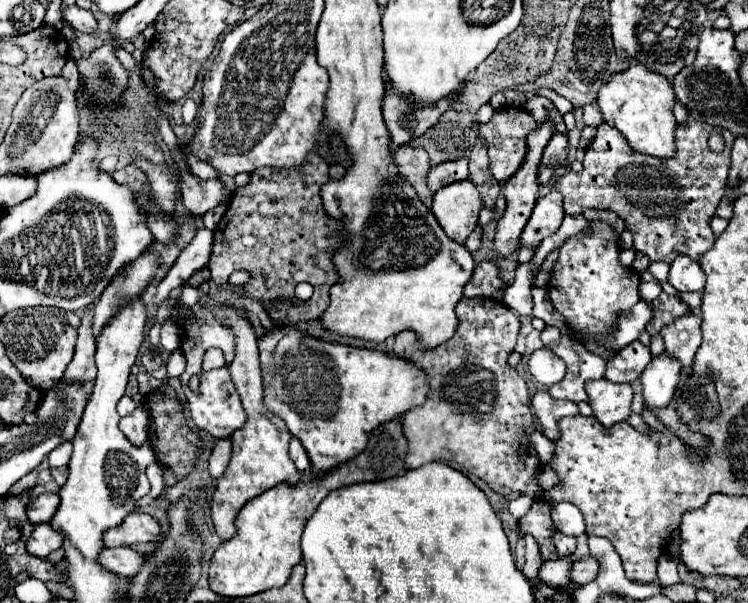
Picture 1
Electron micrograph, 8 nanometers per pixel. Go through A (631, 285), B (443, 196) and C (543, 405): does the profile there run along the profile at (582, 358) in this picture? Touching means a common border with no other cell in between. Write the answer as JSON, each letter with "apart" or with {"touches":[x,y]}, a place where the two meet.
{"A":{"touches":[591,351]},"B":"apart","C":{"touches":[560,398]}}

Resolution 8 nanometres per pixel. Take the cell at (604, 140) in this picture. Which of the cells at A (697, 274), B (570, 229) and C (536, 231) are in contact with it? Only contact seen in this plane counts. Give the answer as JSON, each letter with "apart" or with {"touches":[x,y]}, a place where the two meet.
{"A":{"touches":[685,255]},"B":{"touches":[573,214]},"C":{"touches":[561,200]}}

